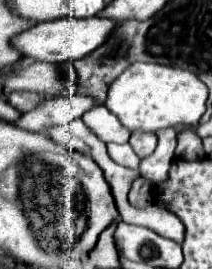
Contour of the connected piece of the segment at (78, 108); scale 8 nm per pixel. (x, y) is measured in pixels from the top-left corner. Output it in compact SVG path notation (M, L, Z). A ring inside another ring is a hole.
M58 96L42 102L34 110L22 114L16 122L22 130L32 132L48 132L52 126L66 126L72 118L80 118L88 112L96 102L88 96Z

